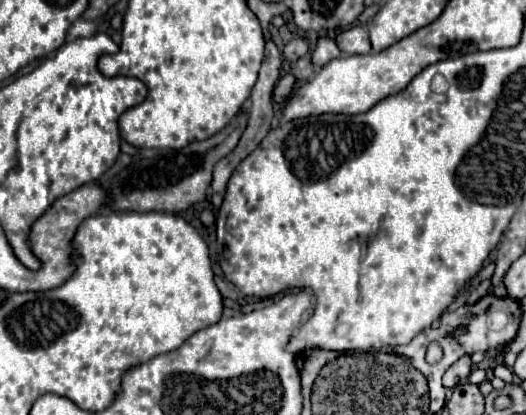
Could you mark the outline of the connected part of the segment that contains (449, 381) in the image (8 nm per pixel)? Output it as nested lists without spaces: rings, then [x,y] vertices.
[[[463,355],[459,361],[455,361],[443,375],[443,387],[449,389],[449,387],[455,387],[455,385],[463,383],[471,373],[471,365],[473,363],[471,363],[469,355]]]

